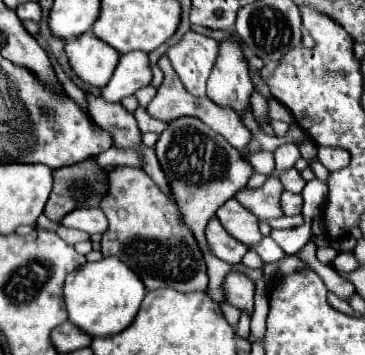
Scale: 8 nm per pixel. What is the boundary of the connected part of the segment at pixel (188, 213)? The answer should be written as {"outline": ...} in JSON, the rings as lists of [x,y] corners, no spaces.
{"outline":[[[178,117],[178,119],[170,121],[166,131],[160,135],[154,151],[156,151],[156,157],[160,161],[162,171],[166,173],[174,203],[178,205],[178,211],[180,211],[184,223],[194,233],[194,239],[198,241],[198,247],[202,249],[206,269],[208,269],[208,277],[210,277],[206,293],[216,303],[224,303],[226,297],[222,297],[222,281],[228,275],[228,271],[235,269],[247,274],[253,282],[256,282],[262,277],[263,269],[249,269],[242,263],[236,265],[224,263],[218,257],[210,255],[210,249],[208,249],[206,237],[204,237],[204,229],[206,229],[206,223],[210,221],[210,217],[216,215],[216,209],[224,201],[234,197],[240,189],[246,187],[248,179],[254,173],[252,165],[246,163],[240,157],[240,153],[226,139],[220,139],[218,133],[214,133],[198,117]]]}

